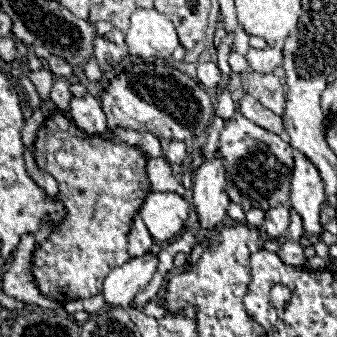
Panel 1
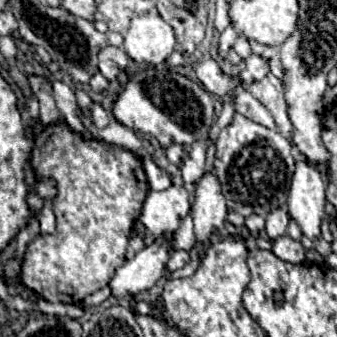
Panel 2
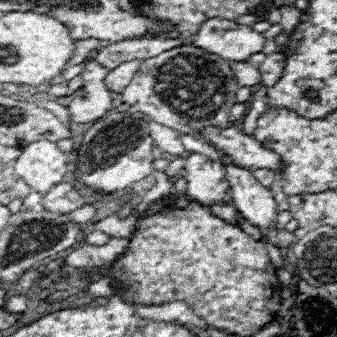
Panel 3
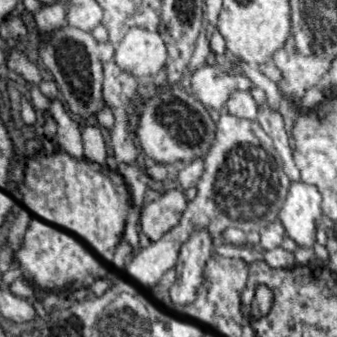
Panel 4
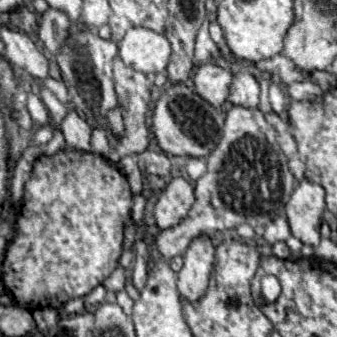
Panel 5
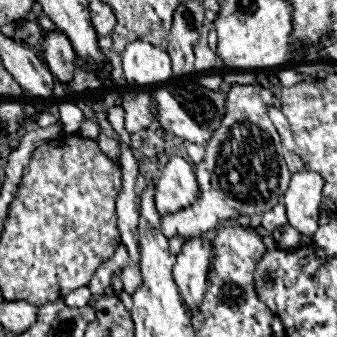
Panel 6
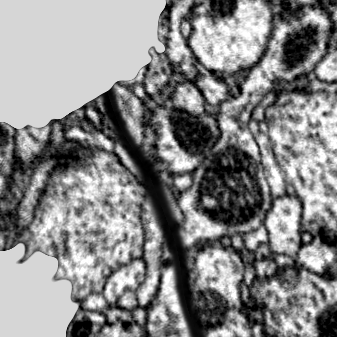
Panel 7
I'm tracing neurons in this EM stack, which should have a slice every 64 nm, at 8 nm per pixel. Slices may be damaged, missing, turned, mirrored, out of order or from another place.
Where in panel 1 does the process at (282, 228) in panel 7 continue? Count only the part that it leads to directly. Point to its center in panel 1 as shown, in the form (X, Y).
(308, 193)

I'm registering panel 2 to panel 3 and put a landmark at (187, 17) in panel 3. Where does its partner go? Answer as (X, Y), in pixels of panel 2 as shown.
(321, 157)

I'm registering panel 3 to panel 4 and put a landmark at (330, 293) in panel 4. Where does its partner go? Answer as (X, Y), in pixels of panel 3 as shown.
(315, 27)

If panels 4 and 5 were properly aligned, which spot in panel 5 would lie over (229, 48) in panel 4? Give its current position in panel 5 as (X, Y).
(234, 42)

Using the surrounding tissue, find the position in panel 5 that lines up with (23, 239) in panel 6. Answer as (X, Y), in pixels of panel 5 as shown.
(24, 249)

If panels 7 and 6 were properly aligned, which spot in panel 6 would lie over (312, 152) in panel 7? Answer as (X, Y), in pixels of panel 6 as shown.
(329, 133)

